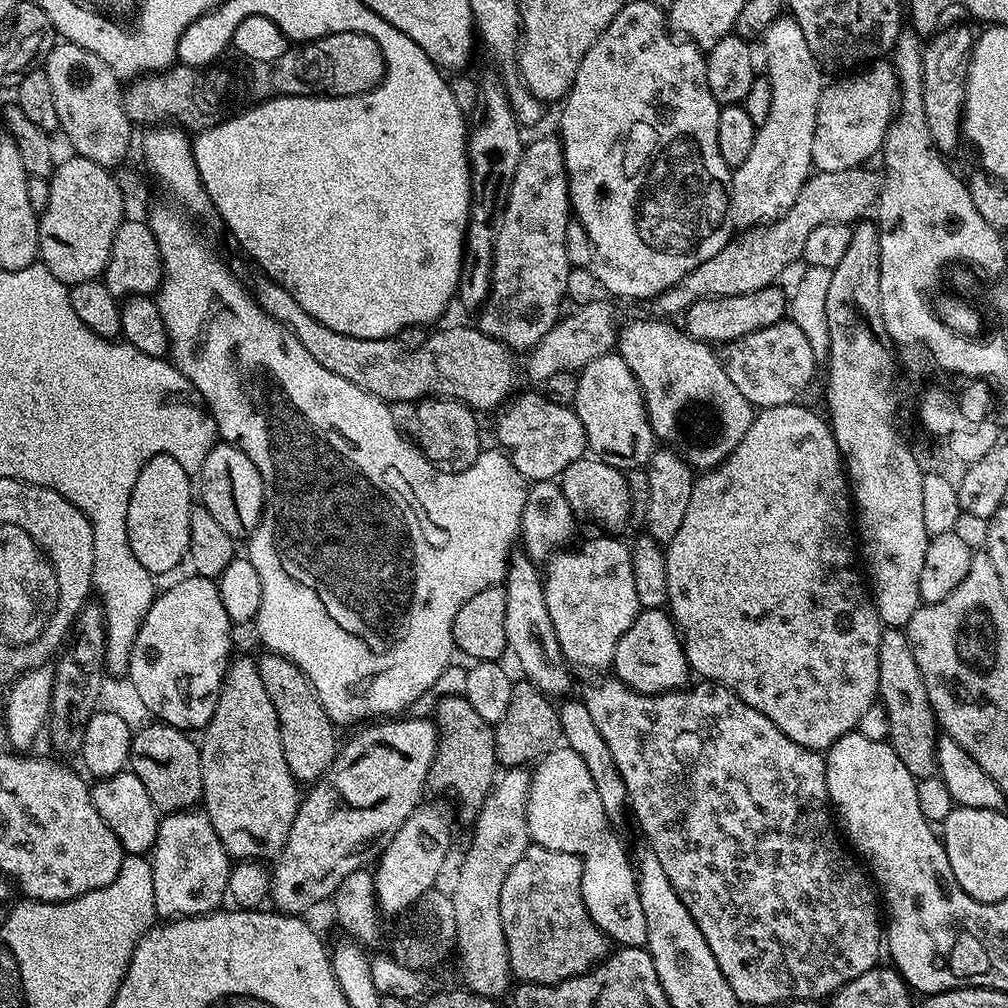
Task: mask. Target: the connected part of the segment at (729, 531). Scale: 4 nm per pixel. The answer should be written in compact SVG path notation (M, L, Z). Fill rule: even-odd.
M804 402L786 406L761 408L755 413L746 438L716 468L709 468L695 477L690 506L686 506L686 515L678 534L666 546L666 590L668 591L667 611L676 621L688 667L697 677L705 681L726 686L746 706L754 706L786 738L798 742L798 746L823 753L838 738L847 732L857 731L862 714L878 700L878 646L882 623L876 612L875 599L870 595L865 577L860 577L856 569L858 564L858 540L854 535L854 501L850 495L850 485L844 467L844 461L838 450L838 442L832 433L832 425L823 415L811 412Z

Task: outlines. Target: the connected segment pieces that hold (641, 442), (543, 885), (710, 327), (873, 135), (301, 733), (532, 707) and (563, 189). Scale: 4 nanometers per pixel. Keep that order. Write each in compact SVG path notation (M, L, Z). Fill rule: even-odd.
M610 351L604 356L594 358L594 362L581 368L576 380L574 407L588 439L587 451L596 459L621 470L644 468L651 461L652 453L658 447L658 441L648 421L648 411L644 405L644 395L638 386L638 378L634 378L630 366L626 366L626 362L619 354Z
M532 844L518 858L514 870L502 886L502 926L506 934L508 957L513 977L529 984L560 984L571 976L580 976L609 955L610 941L590 918L580 893L580 876L584 866L580 857L565 852L551 852Z
M780 286L754 290L754 294L734 294L730 298L699 300L688 307L682 316L682 327L689 336L709 346L731 344L746 334L754 334L766 326L774 326L785 319L790 300Z
M886 60L873 61L861 72L846 80L825 85L822 98L819 100L816 115L814 145L811 146L813 167L824 173L861 167L868 158L883 149L885 136L894 118L895 106L899 103L899 84L893 65Z
M264 654L264 657L256 660L256 665L262 678L262 686L266 686L266 694L270 697L270 702L274 702L274 710L278 714L286 766L290 766L290 774L297 782L311 786L323 777L336 760L337 725L333 724L326 714L306 674L298 670L294 662L290 662L284 656Z
M517 679L510 690L510 707L494 725L496 733L496 763L504 768L535 765L561 743L560 714L557 705L529 680Z
M555 135L540 136L525 147L518 170L514 170L506 210L496 229L492 285L487 302L478 312L482 334L524 354L561 319L567 276L573 269L566 258L566 226L571 212L564 147Z

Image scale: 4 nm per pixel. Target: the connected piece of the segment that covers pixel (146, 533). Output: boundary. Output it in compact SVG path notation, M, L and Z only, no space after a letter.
M160 453L147 460L139 472L138 480L131 494L127 508L128 545L135 558L153 574L172 571L181 561L184 562L189 548L190 514L194 507L194 482L181 460L173 453Z

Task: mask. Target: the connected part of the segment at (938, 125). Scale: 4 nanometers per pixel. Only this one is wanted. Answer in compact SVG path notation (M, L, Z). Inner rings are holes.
M968 28L937 31L924 49L924 109L935 147L949 154L962 144L964 86L968 83L968 61L972 59L974 32Z

